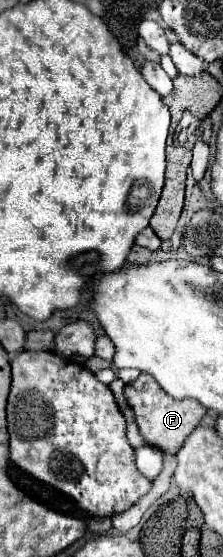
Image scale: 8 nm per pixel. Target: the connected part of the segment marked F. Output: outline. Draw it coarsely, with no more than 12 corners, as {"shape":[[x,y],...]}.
{"shape":[[149,374],[125,396],[143,438],[169,454],[205,416],[171,398]]}

